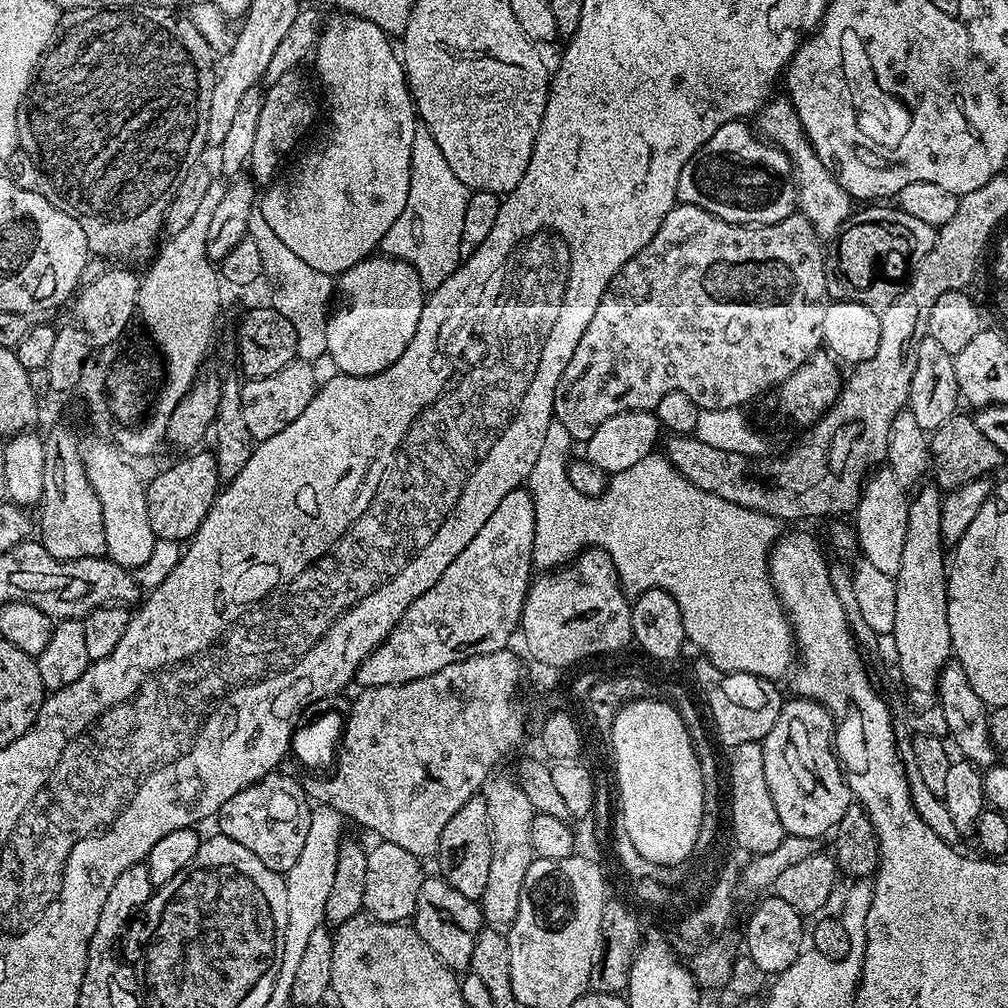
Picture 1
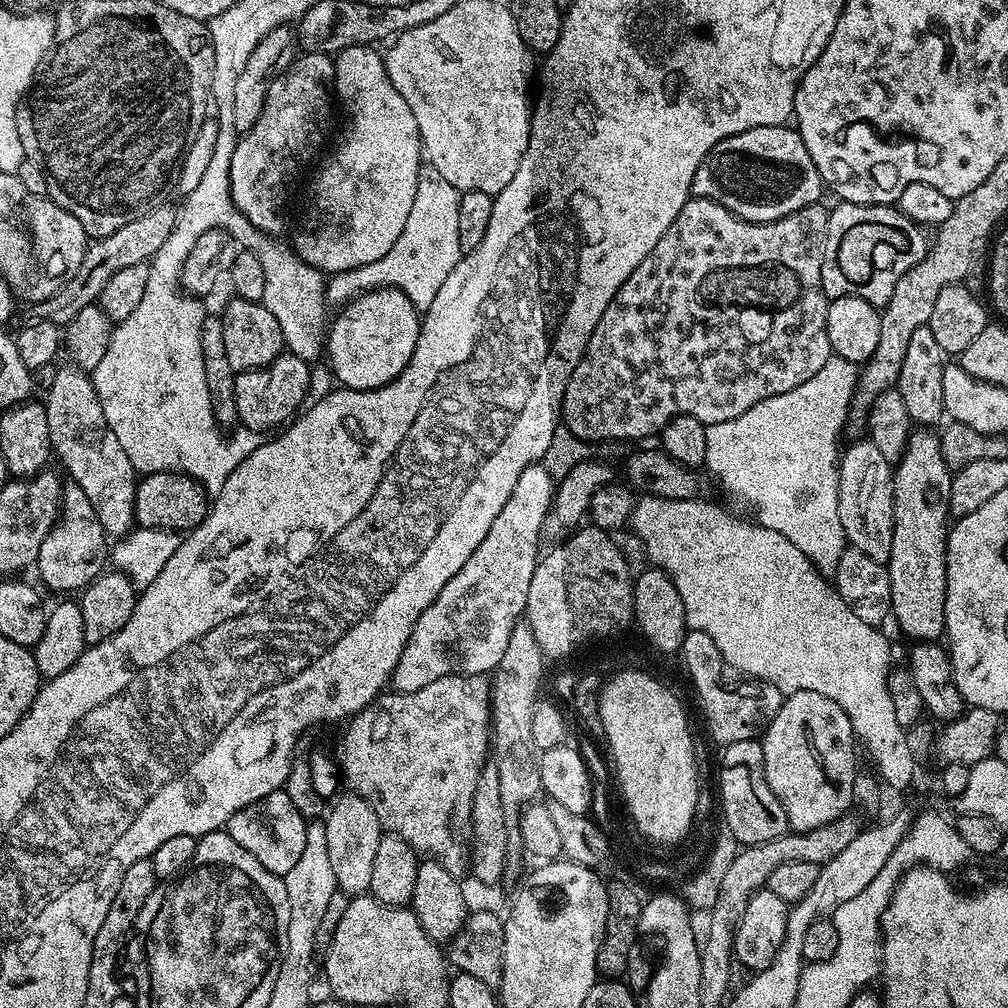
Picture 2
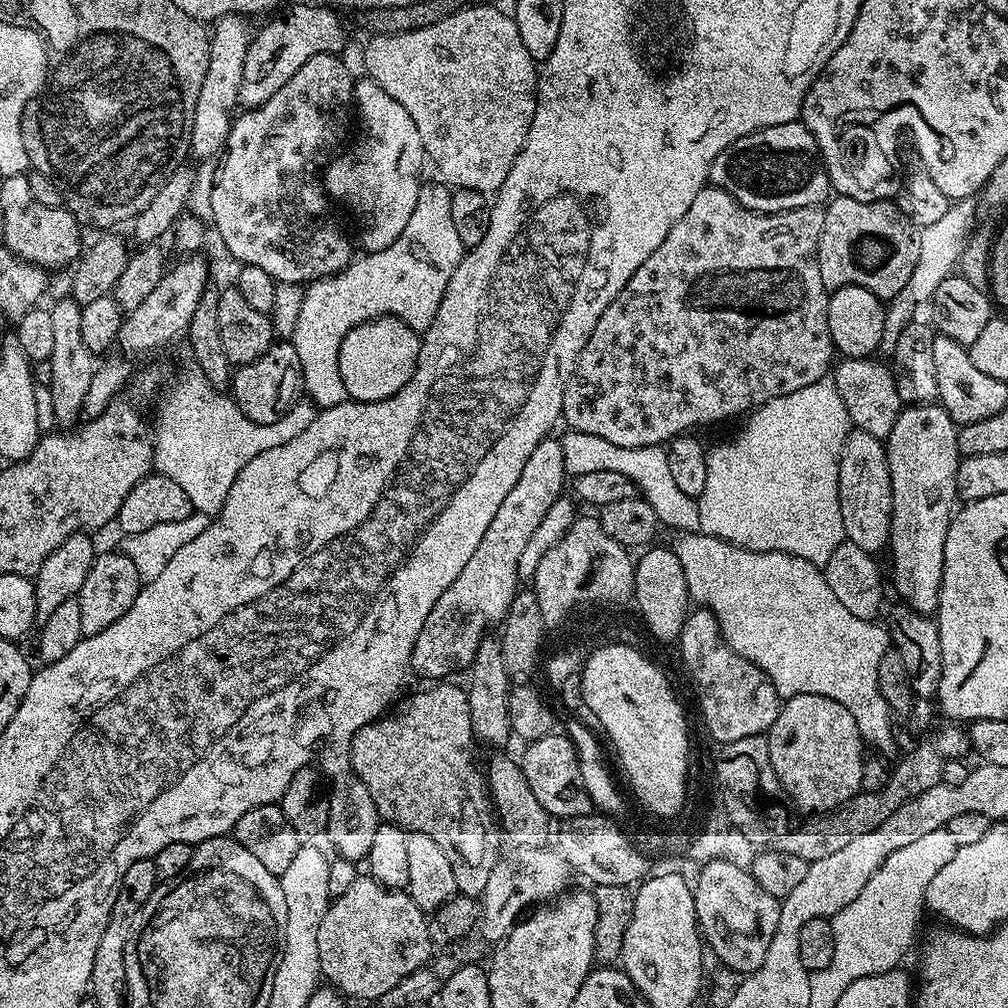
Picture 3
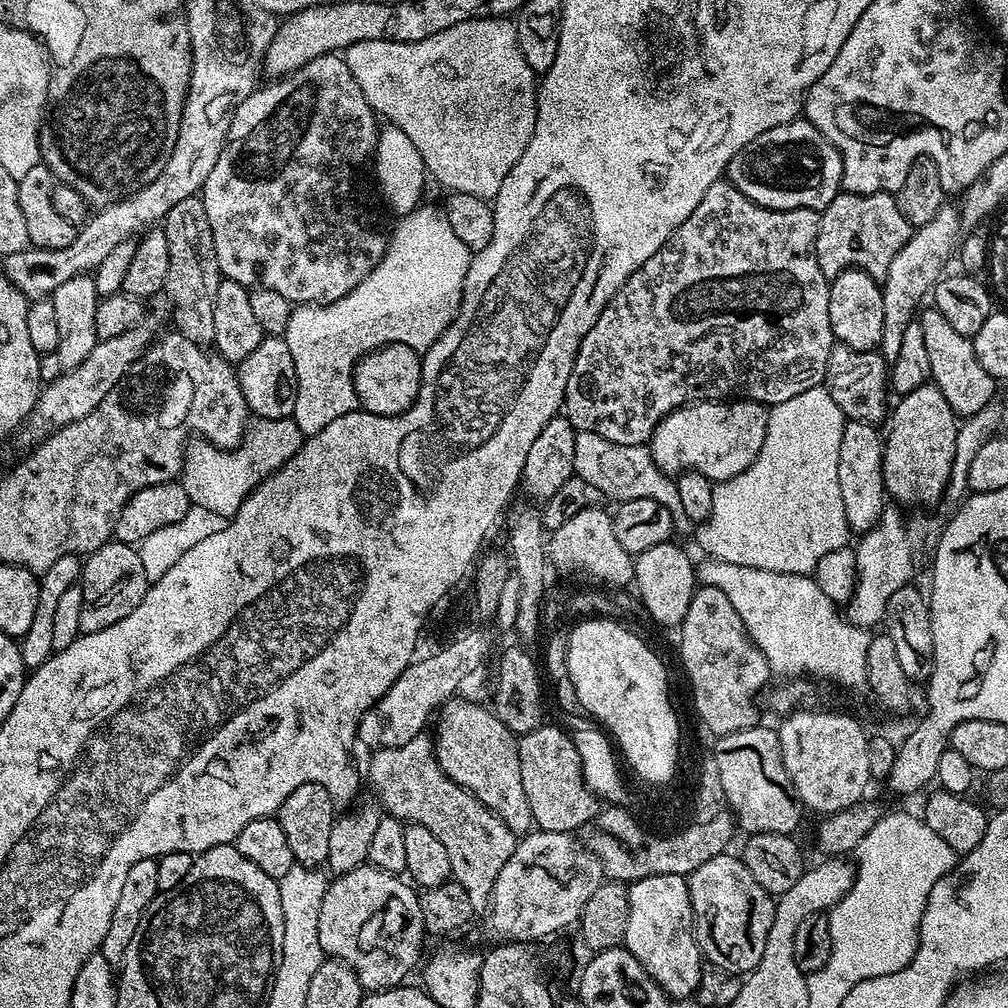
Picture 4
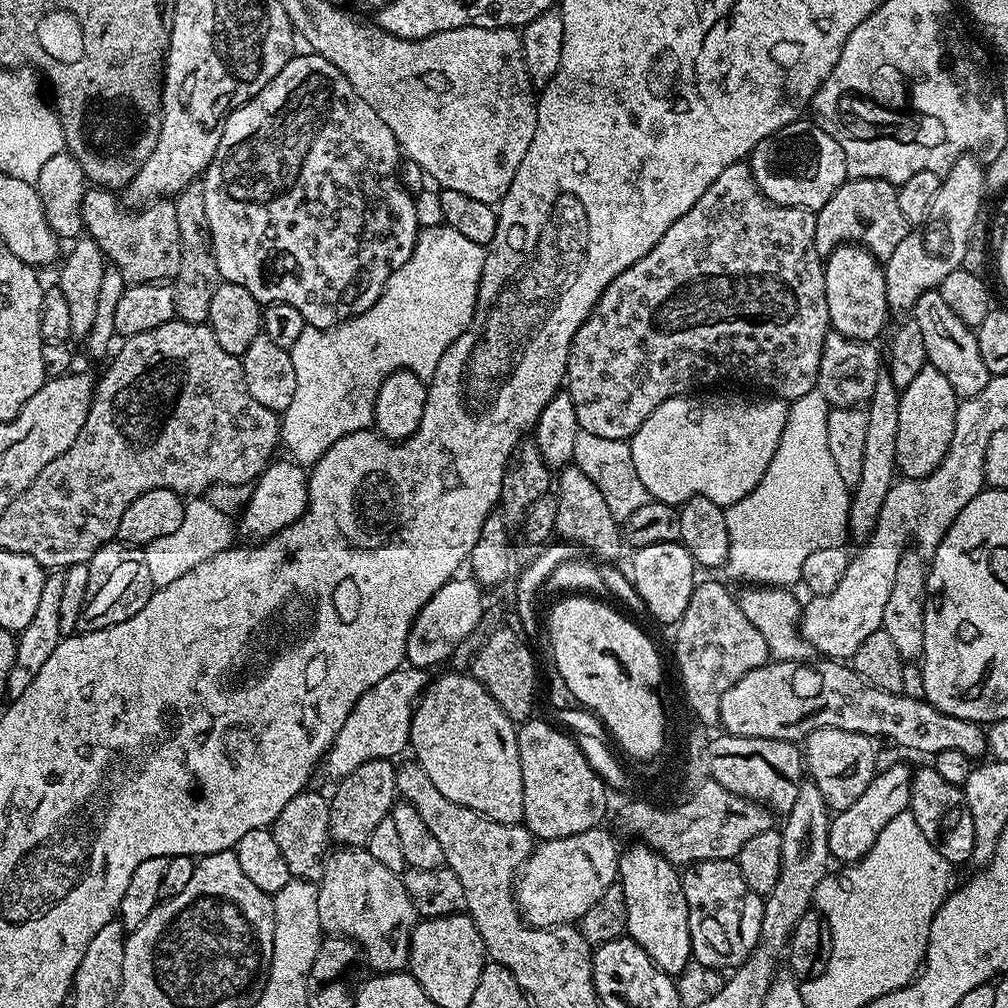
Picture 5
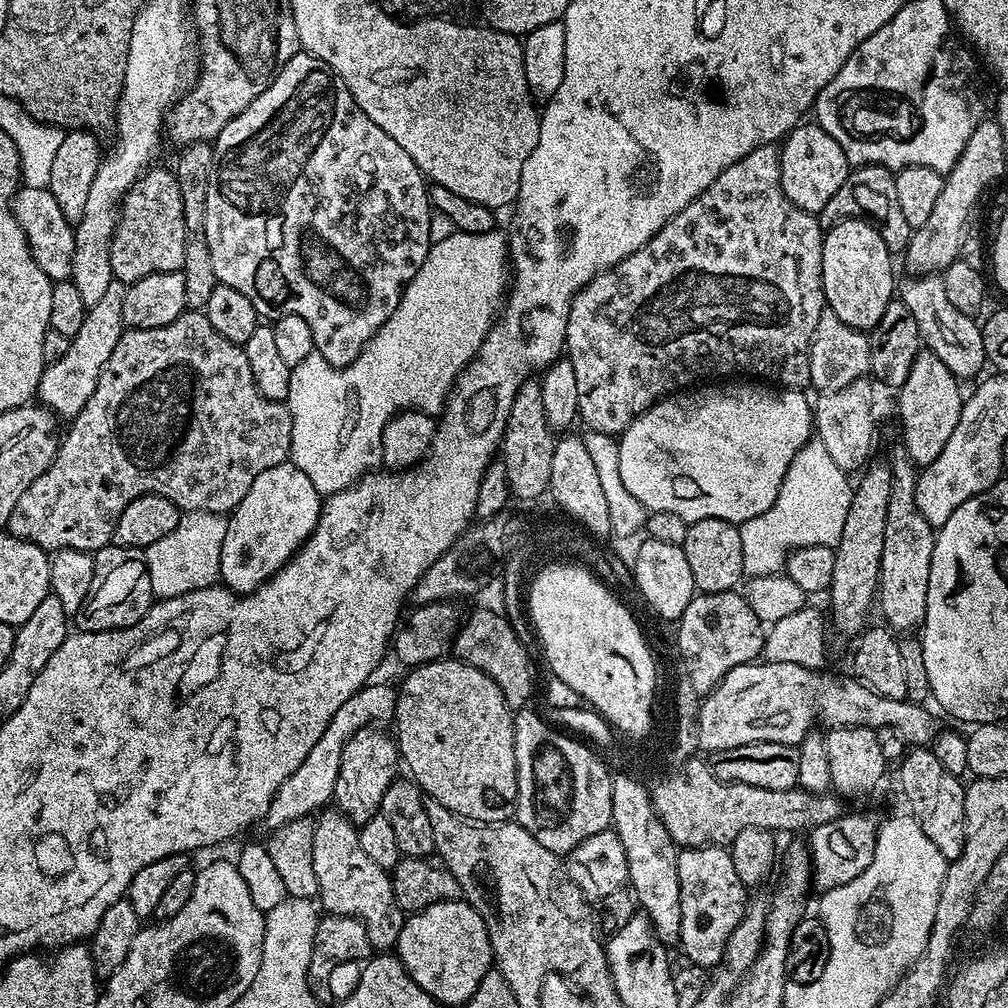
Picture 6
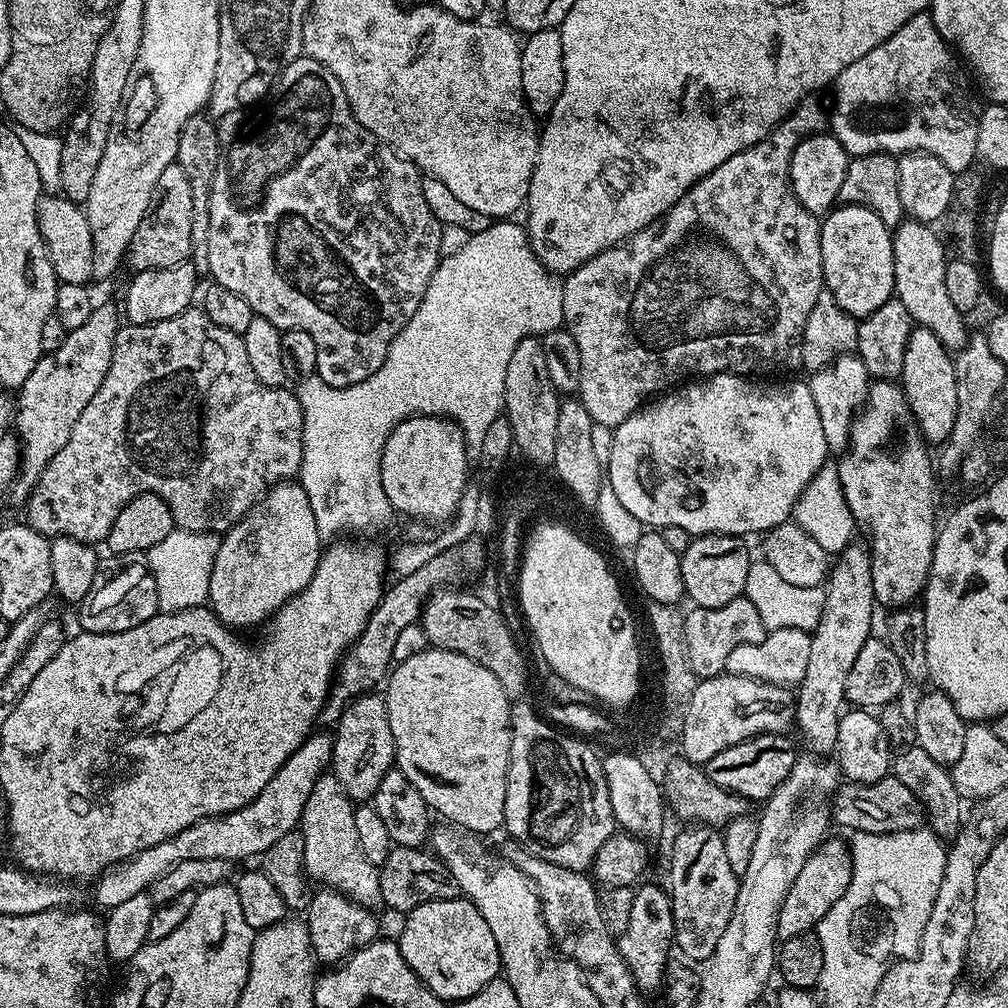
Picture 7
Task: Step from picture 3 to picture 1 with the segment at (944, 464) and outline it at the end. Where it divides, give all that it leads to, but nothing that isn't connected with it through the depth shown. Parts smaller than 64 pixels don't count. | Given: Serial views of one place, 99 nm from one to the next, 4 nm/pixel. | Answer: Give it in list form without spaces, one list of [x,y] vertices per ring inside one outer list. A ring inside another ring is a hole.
[[[935,486],[929,488],[921,487],[920,493],[917,496],[911,497],[908,506],[908,521],[906,522],[906,546],[902,546],[902,566],[896,575],[896,589],[898,590],[898,599],[896,600],[896,616],[894,618],[894,630],[890,637],[890,643],[896,647],[896,664],[900,667],[900,676],[904,679],[904,684],[908,688],[913,688],[916,692],[935,693],[936,683],[940,677],[940,671],[944,669],[950,657],[953,655],[952,639],[950,638],[950,618],[948,617],[948,568],[946,567],[946,545],[943,538],[940,536],[942,530],[942,492],[941,489]]]

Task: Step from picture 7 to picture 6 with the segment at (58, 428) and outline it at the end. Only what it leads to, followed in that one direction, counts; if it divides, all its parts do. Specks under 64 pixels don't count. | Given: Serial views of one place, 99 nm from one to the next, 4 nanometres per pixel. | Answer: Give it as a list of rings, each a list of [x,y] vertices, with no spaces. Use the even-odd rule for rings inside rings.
[[[115,278],[102,294],[102,299],[88,308],[86,319],[78,329],[78,334],[71,336],[69,350],[58,361],[45,367],[42,378],[36,387],[36,396],[43,407],[49,408],[57,417],[71,418],[77,416],[90,402],[90,394],[94,394],[94,386],[98,386],[102,370],[114,354],[114,346],[118,346],[118,338],[122,338],[125,326],[122,322],[122,298],[126,298],[127,284]]]

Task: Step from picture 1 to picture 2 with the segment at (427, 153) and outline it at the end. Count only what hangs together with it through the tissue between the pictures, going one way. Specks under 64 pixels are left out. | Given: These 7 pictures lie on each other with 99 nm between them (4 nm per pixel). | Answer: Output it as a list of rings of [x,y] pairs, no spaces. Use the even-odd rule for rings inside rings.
[[[430,166],[421,167],[418,174],[418,190],[414,194],[414,206],[406,218],[406,227],[394,242],[394,247],[378,262],[367,263],[366,266],[356,267],[354,270],[333,273],[326,285],[326,299],[335,306],[342,306],[352,299],[356,299],[363,292],[370,292],[376,288],[389,287],[402,290],[406,298],[417,310],[423,310],[438,298],[438,290],[442,282],[454,266],[458,266],[462,255],[458,246],[458,202],[461,192],[438,170]]]

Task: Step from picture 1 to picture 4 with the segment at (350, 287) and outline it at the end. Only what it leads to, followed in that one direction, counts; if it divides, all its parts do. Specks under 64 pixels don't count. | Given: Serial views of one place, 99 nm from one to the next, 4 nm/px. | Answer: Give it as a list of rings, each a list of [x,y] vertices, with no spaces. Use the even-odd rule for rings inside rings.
[[[390,344],[366,353],[356,361],[352,372],[359,407],[379,416],[397,416],[405,412],[418,398],[421,359],[421,353],[405,344]]]

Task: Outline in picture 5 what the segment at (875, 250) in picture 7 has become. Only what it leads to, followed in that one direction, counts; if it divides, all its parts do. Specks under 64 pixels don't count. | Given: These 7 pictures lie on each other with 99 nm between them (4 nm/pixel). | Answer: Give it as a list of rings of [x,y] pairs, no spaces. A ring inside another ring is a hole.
[[[842,244],[824,260],[828,323],[851,340],[875,341],[890,319],[886,302],[886,278],[881,261],[859,244]]]

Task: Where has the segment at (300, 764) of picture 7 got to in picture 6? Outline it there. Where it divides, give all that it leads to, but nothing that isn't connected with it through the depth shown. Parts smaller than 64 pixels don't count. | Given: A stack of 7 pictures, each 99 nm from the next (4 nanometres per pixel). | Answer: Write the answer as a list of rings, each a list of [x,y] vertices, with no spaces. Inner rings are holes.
[[[376,683],[365,684],[350,698],[346,698],[342,706],[338,706],[334,718],[330,718],[330,726],[322,730],[322,738],[318,738],[310,754],[302,758],[302,766],[298,766],[298,770],[294,770],[294,774],[290,774],[290,778],[286,778],[282,786],[278,786],[278,794],[274,794],[268,813],[262,817],[262,824],[265,824],[266,829],[273,830],[294,819],[311,817],[317,810],[323,809],[327,805],[324,803],[327,800],[329,803],[334,797],[338,766],[342,766],[342,750],[346,742],[350,742],[350,738],[358,730],[383,725],[383,720],[391,721],[395,717],[397,689],[393,685],[391,688],[388,684]]]

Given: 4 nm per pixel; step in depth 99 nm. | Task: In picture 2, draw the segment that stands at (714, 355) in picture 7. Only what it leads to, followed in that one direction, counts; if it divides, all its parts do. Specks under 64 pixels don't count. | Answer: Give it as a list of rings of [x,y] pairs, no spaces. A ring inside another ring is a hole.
[[[689,198],[682,210],[678,210],[678,218],[670,222],[670,230],[666,230],[666,234],[658,238],[658,246],[654,246],[654,250],[650,250],[650,254],[642,258],[638,270],[634,270],[634,274],[630,274],[630,278],[622,282],[610,306],[606,306],[606,314],[598,318],[598,326],[594,326],[594,334],[590,334],[590,342],[578,366],[574,366],[574,374],[570,374],[564,391],[563,427],[589,442],[644,440],[647,436],[655,437],[666,426],[666,422],[682,414],[698,418],[705,426],[738,418],[764,398],[785,394],[813,377],[834,355],[830,338],[826,334],[826,314],[830,301],[822,290],[822,254],[829,214],[829,209],[822,205],[823,203],[817,202],[802,210],[794,210],[794,214],[786,214],[774,222],[755,224],[738,218],[733,212],[726,210],[726,206],[718,206],[718,202]]]

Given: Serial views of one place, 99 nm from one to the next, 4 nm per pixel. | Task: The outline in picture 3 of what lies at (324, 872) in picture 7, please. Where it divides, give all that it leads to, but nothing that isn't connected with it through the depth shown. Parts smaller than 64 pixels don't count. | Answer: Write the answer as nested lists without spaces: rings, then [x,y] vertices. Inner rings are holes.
[[[358,878],[346,894],[329,903],[322,926],[318,926],[321,977],[345,997],[379,1001],[386,990],[394,990],[402,978],[414,974],[433,955],[428,921],[407,891],[387,888],[371,878]]]

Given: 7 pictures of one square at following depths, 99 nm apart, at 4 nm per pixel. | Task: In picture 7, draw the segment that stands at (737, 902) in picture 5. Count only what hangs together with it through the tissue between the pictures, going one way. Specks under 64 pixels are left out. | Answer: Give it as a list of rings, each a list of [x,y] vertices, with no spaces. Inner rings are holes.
[[[688,826],[685,832],[676,836],[672,844],[672,917],[674,918],[674,944],[680,948],[681,957],[689,961],[707,962],[714,954],[714,946],[718,946],[718,938],[722,938],[722,930],[726,930],[726,922],[730,922],[730,914],[734,910],[734,898],[738,898],[739,879],[730,870],[730,862],[726,858],[726,846],[723,835],[712,826]]]

